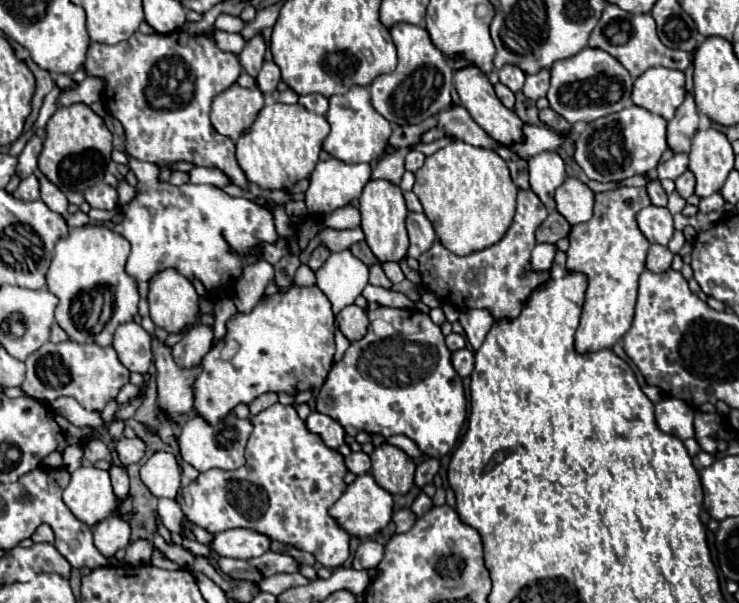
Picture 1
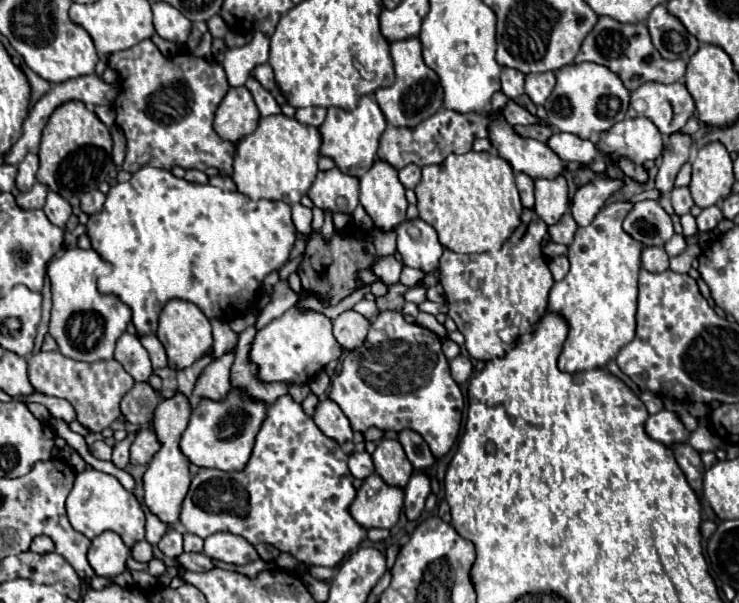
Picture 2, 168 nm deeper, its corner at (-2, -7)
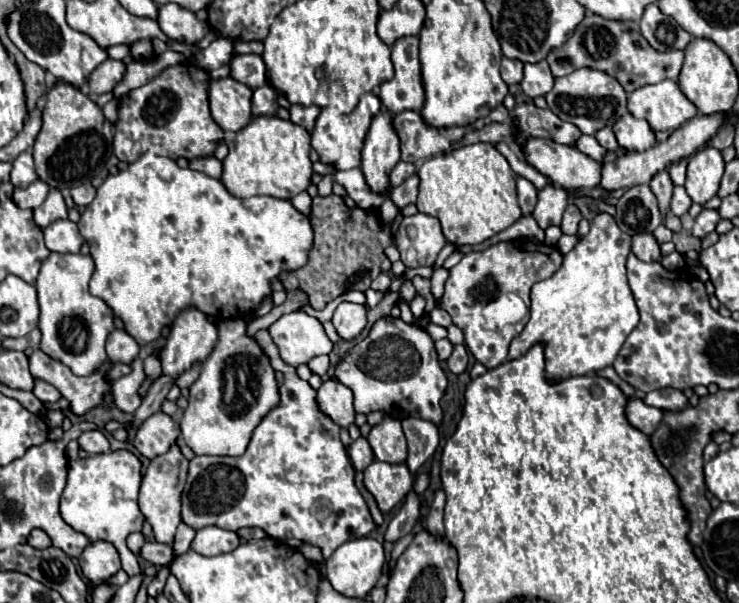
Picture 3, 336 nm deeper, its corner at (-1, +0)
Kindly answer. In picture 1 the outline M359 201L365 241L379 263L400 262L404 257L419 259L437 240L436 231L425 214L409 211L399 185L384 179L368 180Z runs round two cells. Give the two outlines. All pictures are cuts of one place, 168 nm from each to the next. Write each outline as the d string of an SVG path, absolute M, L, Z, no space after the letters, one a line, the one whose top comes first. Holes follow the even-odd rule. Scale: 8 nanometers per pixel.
M371 179L363 186L359 201L361 228L366 236L365 241L372 253L376 255L376 259L379 260L379 263L400 262L402 258L406 257L409 245L405 227L409 208L405 204L403 190L399 185L388 180Z
M411 211L406 216L405 227L409 239L406 257L419 259L437 240L436 231L424 213Z

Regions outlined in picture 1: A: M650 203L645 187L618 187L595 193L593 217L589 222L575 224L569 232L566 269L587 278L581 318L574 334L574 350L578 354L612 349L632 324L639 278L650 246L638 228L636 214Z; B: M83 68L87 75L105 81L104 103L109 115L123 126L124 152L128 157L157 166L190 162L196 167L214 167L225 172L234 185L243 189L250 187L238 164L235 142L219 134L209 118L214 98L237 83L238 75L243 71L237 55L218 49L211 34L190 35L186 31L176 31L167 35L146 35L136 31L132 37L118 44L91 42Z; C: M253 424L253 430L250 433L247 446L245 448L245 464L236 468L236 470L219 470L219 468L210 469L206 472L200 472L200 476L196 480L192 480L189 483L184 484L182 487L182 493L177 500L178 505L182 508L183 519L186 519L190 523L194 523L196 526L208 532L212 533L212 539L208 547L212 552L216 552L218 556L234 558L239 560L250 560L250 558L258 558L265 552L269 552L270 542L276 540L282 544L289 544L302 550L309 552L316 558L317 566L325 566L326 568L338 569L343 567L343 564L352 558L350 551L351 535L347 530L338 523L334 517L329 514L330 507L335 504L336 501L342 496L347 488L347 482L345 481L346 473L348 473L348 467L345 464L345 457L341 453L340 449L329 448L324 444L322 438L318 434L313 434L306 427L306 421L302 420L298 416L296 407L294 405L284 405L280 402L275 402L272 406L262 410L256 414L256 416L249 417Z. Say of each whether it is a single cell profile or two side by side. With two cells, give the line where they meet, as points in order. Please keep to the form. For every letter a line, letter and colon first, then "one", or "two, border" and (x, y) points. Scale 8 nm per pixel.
A: one
B: one
C: two, border (212, 533), (224, 529), (244, 527), (263, 533), (271, 540)

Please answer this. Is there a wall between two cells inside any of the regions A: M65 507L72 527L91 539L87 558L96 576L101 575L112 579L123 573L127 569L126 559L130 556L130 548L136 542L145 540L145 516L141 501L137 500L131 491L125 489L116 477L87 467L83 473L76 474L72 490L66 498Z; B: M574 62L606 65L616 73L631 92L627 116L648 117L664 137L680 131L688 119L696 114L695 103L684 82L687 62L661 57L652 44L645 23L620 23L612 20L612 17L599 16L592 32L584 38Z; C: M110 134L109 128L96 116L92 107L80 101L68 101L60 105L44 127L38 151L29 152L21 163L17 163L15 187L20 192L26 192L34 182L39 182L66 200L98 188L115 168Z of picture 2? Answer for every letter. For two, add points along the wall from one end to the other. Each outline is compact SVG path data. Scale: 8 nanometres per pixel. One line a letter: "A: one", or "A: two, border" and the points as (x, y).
A: two, border (91, 539), (103, 530), (111, 530), (129, 548)
B: two, border (683, 81), (664, 83), (648, 80), (630, 91)
C: two, border (37, 151), (38, 167), (35, 172), (37, 181)

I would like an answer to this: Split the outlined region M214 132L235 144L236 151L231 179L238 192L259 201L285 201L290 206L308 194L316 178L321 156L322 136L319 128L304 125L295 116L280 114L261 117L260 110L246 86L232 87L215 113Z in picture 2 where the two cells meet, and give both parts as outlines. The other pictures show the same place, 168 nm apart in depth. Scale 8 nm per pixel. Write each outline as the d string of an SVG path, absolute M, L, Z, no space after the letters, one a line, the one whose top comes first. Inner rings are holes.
M230 86L215 113L213 128L220 138L238 144L256 130L259 119L260 110L247 87Z
M280 114L261 117L253 133L235 144L236 151L231 179L238 192L259 201L285 201L290 206L299 203L308 194L316 178L321 156L322 136L319 128L304 125L295 116Z

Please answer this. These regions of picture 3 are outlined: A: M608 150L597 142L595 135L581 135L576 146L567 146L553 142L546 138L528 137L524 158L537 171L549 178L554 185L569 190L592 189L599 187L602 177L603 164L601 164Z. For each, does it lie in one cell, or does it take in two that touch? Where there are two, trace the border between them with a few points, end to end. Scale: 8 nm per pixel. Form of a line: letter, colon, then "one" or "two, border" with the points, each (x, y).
A: two, border (576, 146), (580, 151), (601, 162)

